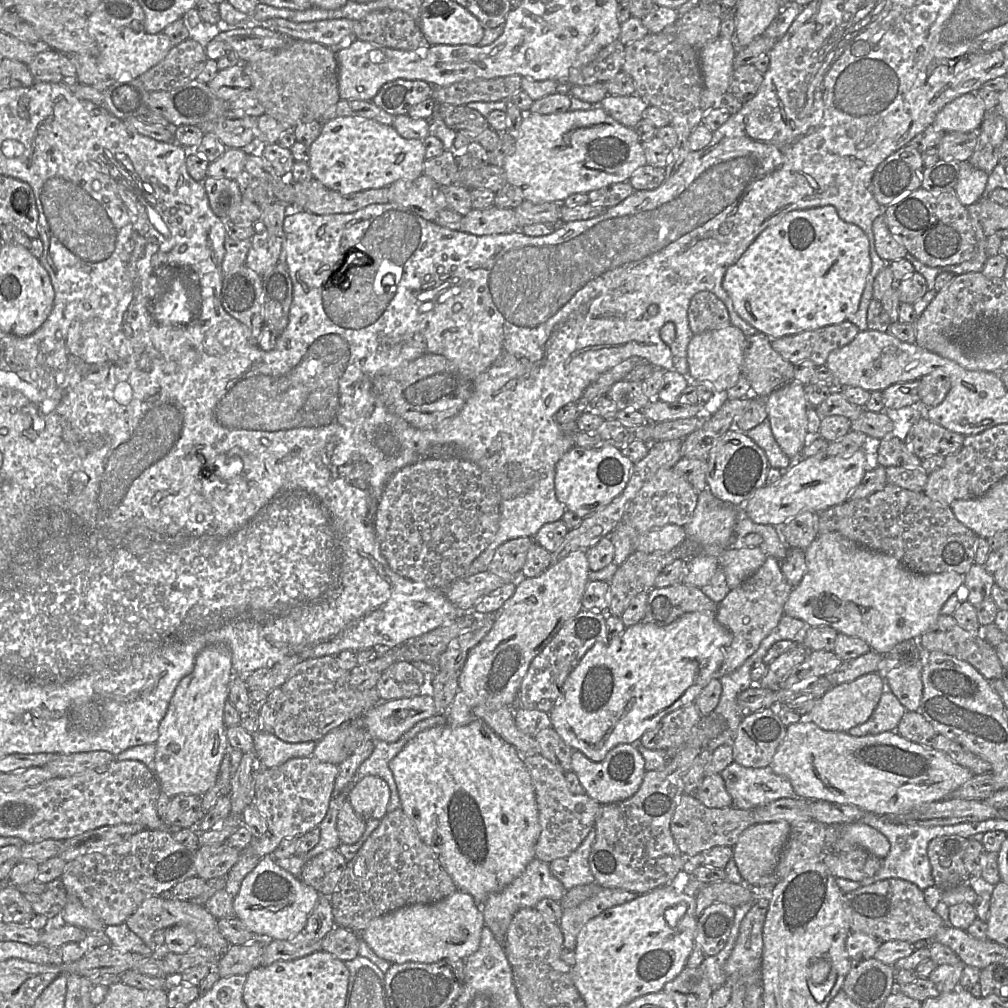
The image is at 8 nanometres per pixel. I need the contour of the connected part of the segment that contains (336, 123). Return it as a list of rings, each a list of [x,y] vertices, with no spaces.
[[[338,117],[324,122],[309,152],[313,178],[341,194],[388,187],[397,180],[414,180],[424,172],[423,140],[403,138],[393,126],[365,117]]]

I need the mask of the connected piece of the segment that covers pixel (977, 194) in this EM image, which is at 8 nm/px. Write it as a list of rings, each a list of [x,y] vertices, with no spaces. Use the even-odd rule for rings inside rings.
[[[969,161],[960,162],[959,165],[959,180],[955,186],[955,193],[964,206],[969,206],[981,199],[988,174],[973,167]]]

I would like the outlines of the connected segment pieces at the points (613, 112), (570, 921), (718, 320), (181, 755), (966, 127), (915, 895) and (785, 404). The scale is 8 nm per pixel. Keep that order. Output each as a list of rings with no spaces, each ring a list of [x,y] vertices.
[[[608,94],[598,105],[617,122],[630,128],[643,119],[643,113],[649,106],[636,94],[627,96]]]
[[[603,889],[578,906],[563,910],[558,926],[563,934],[564,948],[574,951],[577,935],[592,918],[614,906],[630,902],[637,896],[638,894],[623,889]]]
[[[700,291],[692,297],[688,307],[688,322],[694,335],[732,325],[727,307],[710,291]]]
[[[226,646],[205,647],[195,659],[193,671],[182,678],[169,701],[167,712],[159,728],[155,742],[155,776],[160,789],[170,798],[180,793],[202,795],[217,781],[220,765],[229,744],[224,724],[224,705],[228,700],[229,683],[232,678],[231,653]]]
[[[968,92],[947,103],[938,112],[932,125],[945,133],[967,133],[979,129],[986,114],[977,94]]]
[[[889,878],[860,887],[845,894],[850,910],[851,932],[868,934],[881,943],[903,940],[911,944],[930,940],[945,925],[942,918],[925,901],[923,891],[900,878]]]
[[[792,380],[787,384],[777,388],[766,398],[766,406],[768,412],[768,420],[770,422],[771,430],[773,436],[777,443],[779,444],[782,451],[793,461],[801,458],[801,452],[808,443],[809,439],[814,436],[809,436],[807,432],[807,408],[809,405],[807,398],[805,396],[803,384]]]

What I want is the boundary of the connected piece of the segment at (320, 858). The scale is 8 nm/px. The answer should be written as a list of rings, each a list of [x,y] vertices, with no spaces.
[[[328,849],[306,861],[300,880],[313,887],[322,896],[330,896],[346,866],[347,861],[338,849]]]

